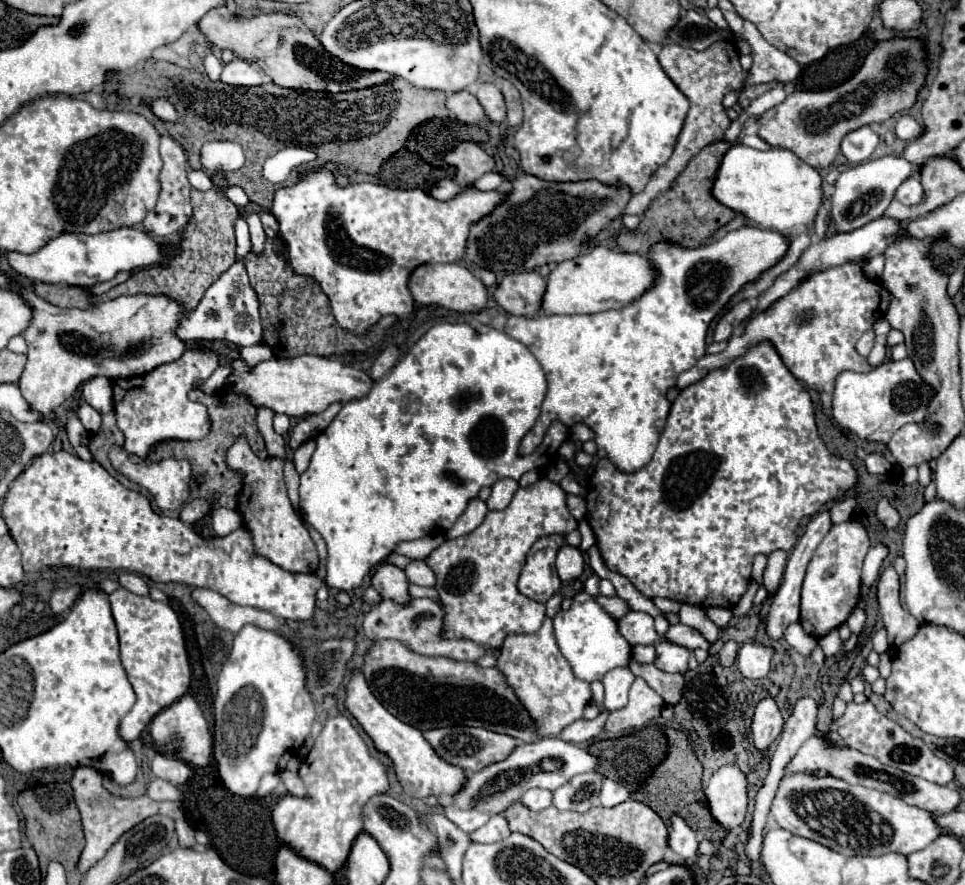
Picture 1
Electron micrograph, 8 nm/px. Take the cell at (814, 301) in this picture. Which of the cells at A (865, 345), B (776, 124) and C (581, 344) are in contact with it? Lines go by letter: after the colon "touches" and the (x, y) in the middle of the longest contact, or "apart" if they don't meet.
A: touches (857, 341)
B: apart
C: touches (689, 369)

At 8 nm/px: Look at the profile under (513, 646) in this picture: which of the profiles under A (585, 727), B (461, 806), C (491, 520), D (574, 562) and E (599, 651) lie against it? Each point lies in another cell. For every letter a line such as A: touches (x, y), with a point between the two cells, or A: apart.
A: touches (570, 724)
B: touches (549, 736)
C: touches (521, 634)
D: apart
E: touches (565, 657)

